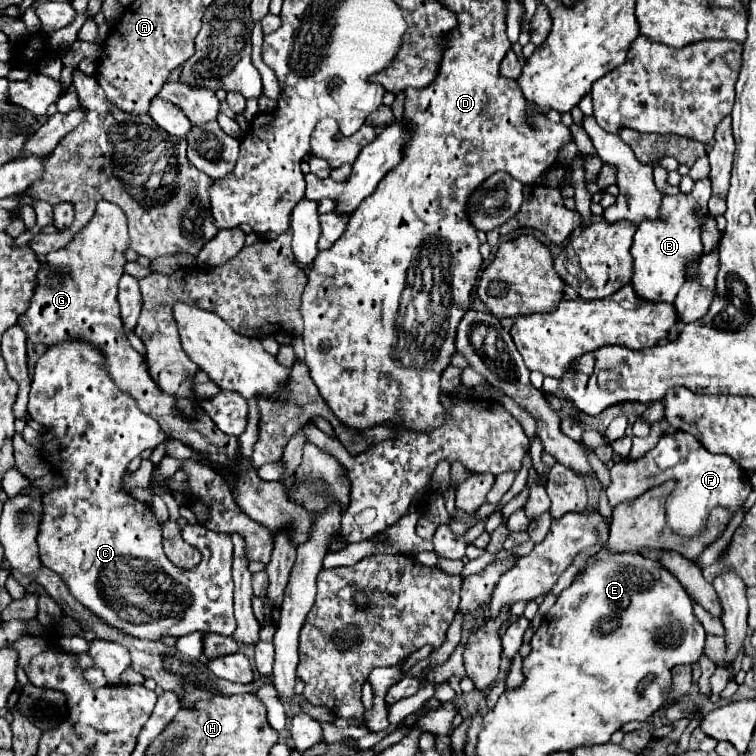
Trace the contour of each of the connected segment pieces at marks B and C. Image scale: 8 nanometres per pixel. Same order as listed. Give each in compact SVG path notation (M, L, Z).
M700 179L694 185L694 191L690 195L664 195L660 219L656 221L644 221L638 225L638 231L634 235L632 243L632 277L630 283L634 287L634 293L652 303L672 303L676 293L680 291L684 283L684 269L694 263L702 255L702 241L700 241L700 223L702 217L708 215L706 203L712 195L710 179Z
M66 341L66 343L56 343L56 345L50 345L46 349L46 353L40 355L40 359L36 361L36 367L34 367L34 375L32 375L32 389L30 389L30 403L28 403L28 413L30 413L30 419L38 421L46 431L40 433L38 437L38 457L52 469L56 471L64 481L66 485L60 487L60 489L54 489L50 491L48 495L42 497L42 503L44 503L44 511L42 511L42 521L40 521L40 531L38 531L38 549L40 549L40 559L42 559L42 565L52 569L54 573L58 573L64 583L68 585L68 589L72 591L72 595L82 603L86 605L94 615L98 615L104 623L128 633L128 635L134 635L138 639L150 639L150 641L158 641L162 635L174 635L174 637L182 637L186 633L192 633L192 631L200 631L200 633L222 633L222 635L232 635L234 629L236 629L236 621L234 621L234 613L232 613L232 589L234 589L234 583L232 583L232 541L230 541L230 535L226 533L214 533L202 525L186 525L182 529L182 539L188 541L192 547L196 547L198 551L204 551L202 553L202 561L198 567L190 569L190 571L182 571L178 569L176 565L172 565L164 551L162 551L162 537L160 537L160 523L154 515L154 511L150 509L150 505L146 503L140 503L136 497L132 497L124 485L122 485L122 477L128 469L128 463L138 457L144 449L154 449L156 445L160 445L164 439L166 439L166 433L160 429L158 421L152 419L150 415L146 415L144 411L138 409L138 405L134 403L132 395L128 395L126 391L120 391L116 387L116 383L110 379L108 375L108 365L106 365L106 359L104 359L104 353L100 353L98 347L94 347L92 343L86 343L86 341Z

